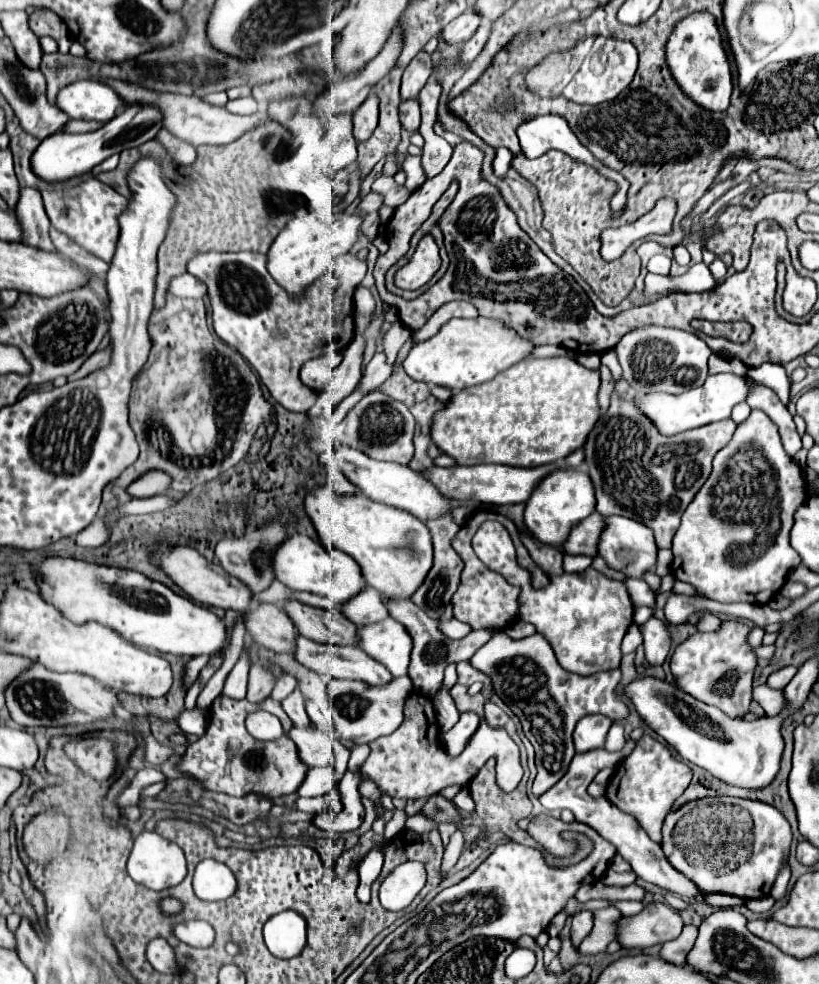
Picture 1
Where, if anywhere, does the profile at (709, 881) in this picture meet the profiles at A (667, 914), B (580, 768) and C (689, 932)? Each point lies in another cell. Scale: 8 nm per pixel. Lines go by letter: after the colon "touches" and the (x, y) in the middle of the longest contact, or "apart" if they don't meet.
A: apart
B: touches (678, 870)
C: apart

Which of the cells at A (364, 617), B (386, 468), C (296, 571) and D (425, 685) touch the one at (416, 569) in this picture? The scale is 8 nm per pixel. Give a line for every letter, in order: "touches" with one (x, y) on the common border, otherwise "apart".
A: touches (378, 592)
B: touches (393, 506)
C: touches (350, 557)
D: touches (397, 598)

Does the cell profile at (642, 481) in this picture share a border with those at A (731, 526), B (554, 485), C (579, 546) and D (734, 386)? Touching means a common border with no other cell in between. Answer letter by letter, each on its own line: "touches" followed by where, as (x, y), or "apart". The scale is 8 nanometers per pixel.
A: touches (711, 470)
B: touches (593, 488)
C: touches (601, 513)
D: touches (675, 433)

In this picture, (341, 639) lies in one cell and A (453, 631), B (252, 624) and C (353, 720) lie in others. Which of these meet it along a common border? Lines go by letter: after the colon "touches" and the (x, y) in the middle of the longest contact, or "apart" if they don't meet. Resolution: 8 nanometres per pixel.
A: apart
B: touches (291, 620)
C: apart

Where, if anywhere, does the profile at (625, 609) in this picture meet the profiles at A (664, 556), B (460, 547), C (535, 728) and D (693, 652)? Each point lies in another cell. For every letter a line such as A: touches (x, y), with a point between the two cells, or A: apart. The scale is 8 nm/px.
A: apart
B: touches (518, 605)
C: touches (562, 666)
D: apart

